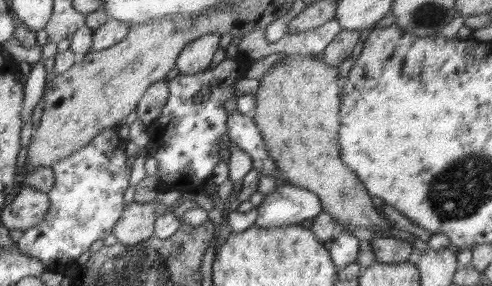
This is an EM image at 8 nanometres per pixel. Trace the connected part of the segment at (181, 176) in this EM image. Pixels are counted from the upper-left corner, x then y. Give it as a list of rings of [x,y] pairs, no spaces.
[[[241,53],[235,57],[224,59],[215,69],[208,68],[195,74],[180,73],[175,78],[168,81],[168,100],[163,107],[163,111],[148,127],[150,142],[148,147],[149,156],[159,161],[158,173],[153,178],[157,182],[159,191],[178,190],[179,192],[201,192],[204,190],[208,180],[210,180],[213,169],[217,166],[221,156],[217,152],[220,148],[228,148],[230,141],[227,134],[226,122],[228,116],[225,103],[228,100],[237,100],[235,83],[241,78],[246,78],[249,68],[248,62]]]

